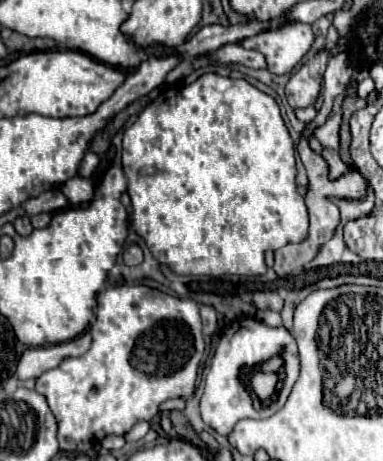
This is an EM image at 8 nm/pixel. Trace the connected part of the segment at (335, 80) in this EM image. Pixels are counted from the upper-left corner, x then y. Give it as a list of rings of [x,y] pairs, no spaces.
[[[338,53],[336,57],[332,57],[328,61],[328,67],[324,73],[324,105],[318,111],[318,117],[314,121],[306,123],[306,129],[302,131],[302,139],[310,139],[314,135],[314,131],[326,123],[334,97],[346,89],[346,85],[350,83],[350,77],[352,77],[352,67],[348,63],[346,53]]]

